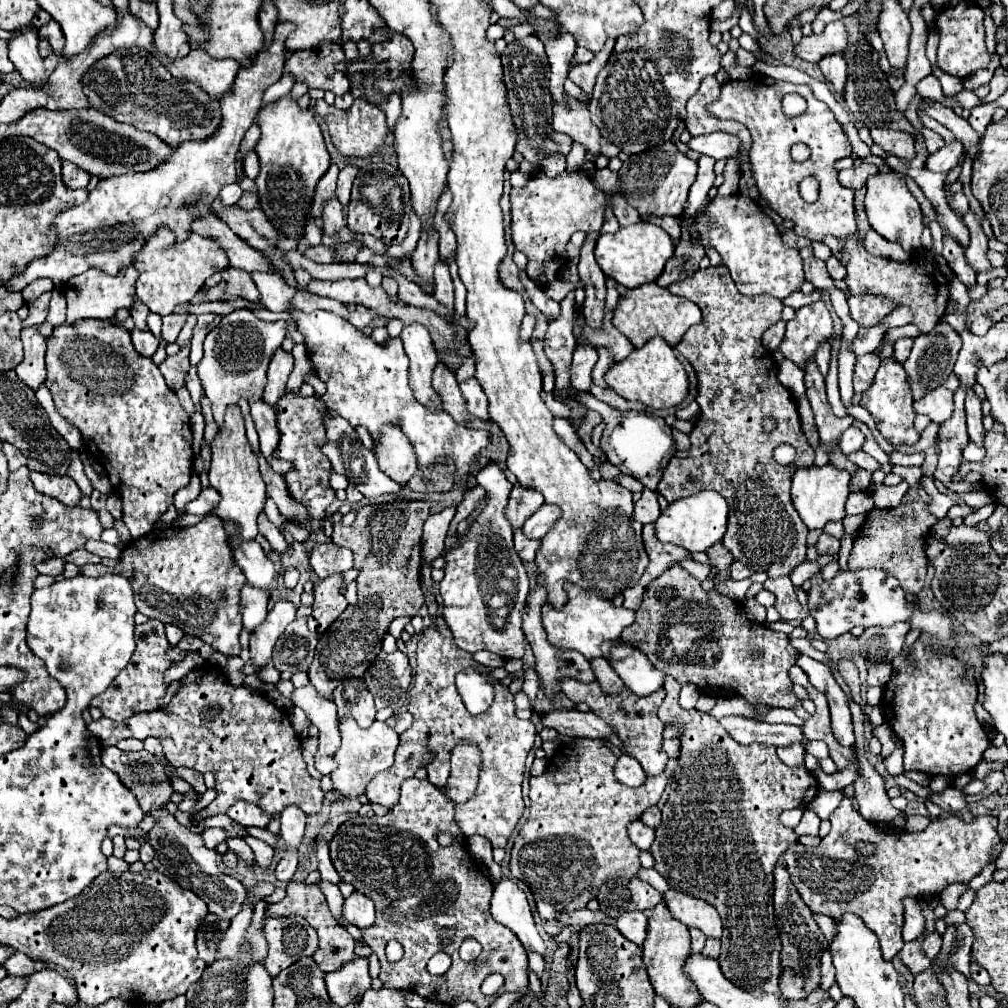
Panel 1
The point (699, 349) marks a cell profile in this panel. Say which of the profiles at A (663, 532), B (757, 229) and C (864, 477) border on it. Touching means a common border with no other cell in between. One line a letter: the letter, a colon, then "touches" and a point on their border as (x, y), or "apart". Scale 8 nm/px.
A: touches (720, 496)
B: touches (745, 294)
C: apart

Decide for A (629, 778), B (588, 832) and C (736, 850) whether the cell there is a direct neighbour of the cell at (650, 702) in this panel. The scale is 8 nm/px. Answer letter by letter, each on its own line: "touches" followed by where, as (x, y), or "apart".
A: touches (638, 762)
B: touches (661, 772)
C: touches (660, 705)

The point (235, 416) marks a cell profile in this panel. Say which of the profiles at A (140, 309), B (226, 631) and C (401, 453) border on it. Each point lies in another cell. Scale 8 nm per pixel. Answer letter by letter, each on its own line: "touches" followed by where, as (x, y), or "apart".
A: apart
B: touches (218, 516)
C: apart

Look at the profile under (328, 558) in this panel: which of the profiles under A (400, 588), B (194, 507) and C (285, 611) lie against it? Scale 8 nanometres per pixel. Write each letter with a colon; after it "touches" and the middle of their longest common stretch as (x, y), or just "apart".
A: touches (345, 547)
B: apart
C: apart

